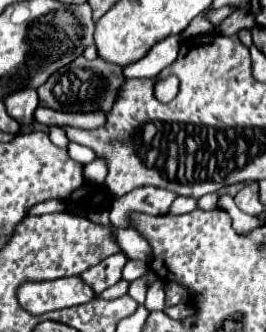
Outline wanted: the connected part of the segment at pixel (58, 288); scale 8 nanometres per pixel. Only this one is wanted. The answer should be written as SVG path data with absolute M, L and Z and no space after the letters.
M61 277L53 281L29 281L17 289L19 305L31 315L43 315L53 309L65 309L87 303L95 297L93 289L79 277Z

